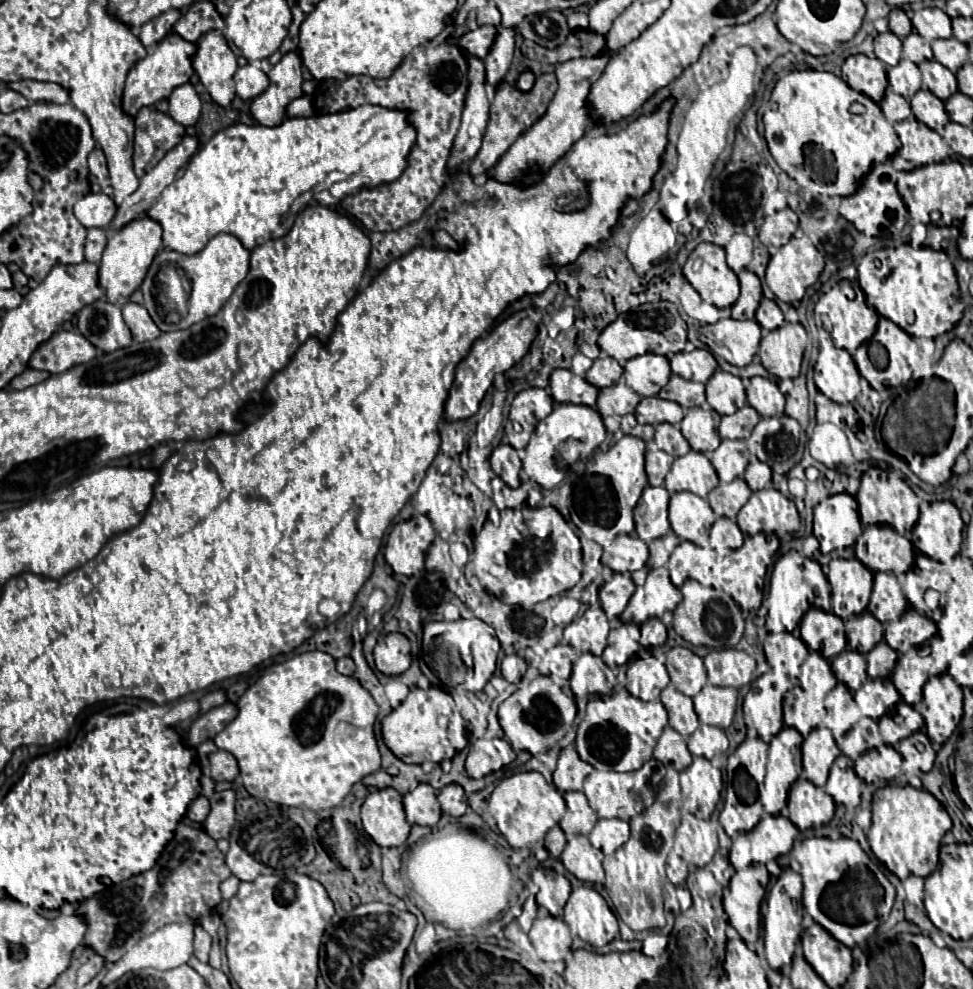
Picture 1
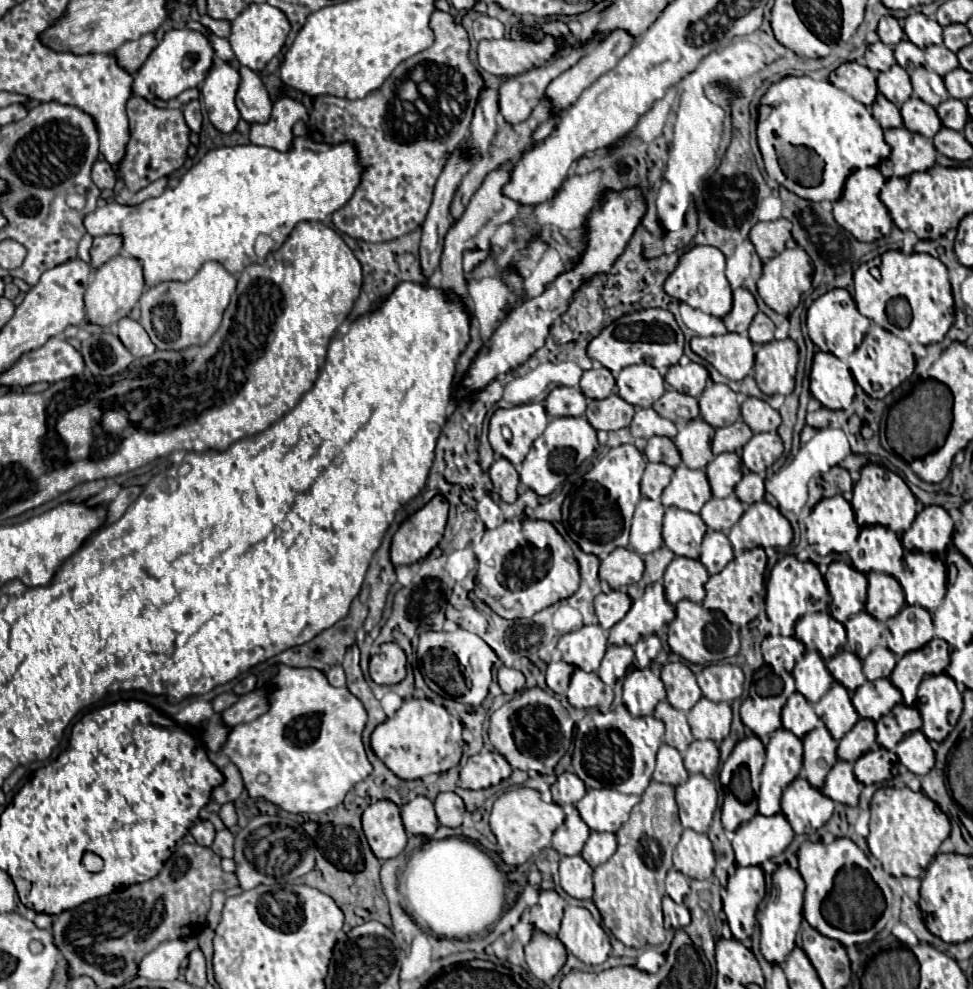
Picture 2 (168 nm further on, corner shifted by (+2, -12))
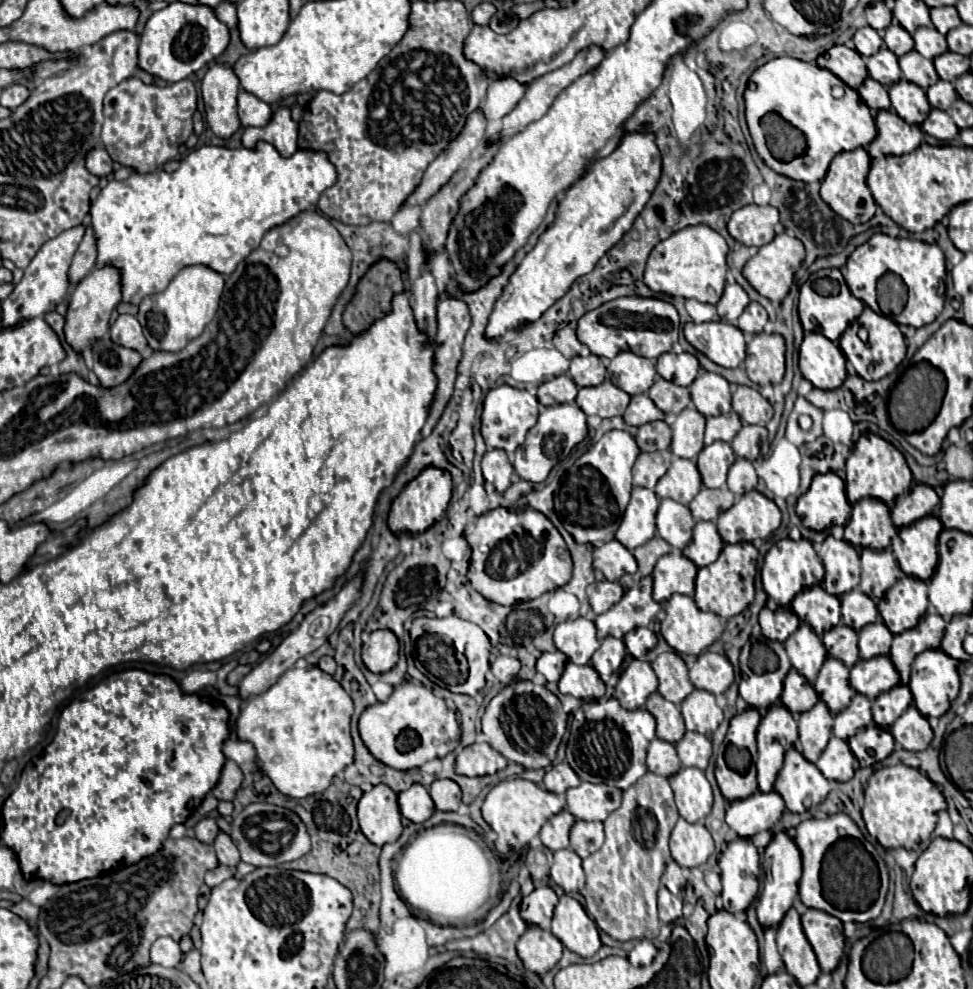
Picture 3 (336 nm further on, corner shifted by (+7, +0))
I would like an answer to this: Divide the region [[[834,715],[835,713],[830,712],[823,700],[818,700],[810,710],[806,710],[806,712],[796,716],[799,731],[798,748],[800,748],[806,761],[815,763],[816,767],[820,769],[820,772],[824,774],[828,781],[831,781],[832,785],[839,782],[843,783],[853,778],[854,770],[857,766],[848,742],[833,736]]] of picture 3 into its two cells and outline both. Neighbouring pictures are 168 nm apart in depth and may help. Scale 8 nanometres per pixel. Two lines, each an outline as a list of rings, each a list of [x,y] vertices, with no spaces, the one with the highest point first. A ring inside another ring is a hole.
[[[818,700],[810,710],[796,716],[799,731],[797,746],[806,761],[815,763],[826,748],[833,736],[834,715],[823,700]]]
[[[835,736],[830,737],[830,741],[815,764],[832,785],[853,778],[857,766],[848,742]]]

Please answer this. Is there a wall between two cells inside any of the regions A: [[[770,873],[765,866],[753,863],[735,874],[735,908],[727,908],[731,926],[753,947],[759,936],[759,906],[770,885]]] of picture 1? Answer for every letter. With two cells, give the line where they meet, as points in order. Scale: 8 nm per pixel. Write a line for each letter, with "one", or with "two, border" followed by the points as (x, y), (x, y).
A: one

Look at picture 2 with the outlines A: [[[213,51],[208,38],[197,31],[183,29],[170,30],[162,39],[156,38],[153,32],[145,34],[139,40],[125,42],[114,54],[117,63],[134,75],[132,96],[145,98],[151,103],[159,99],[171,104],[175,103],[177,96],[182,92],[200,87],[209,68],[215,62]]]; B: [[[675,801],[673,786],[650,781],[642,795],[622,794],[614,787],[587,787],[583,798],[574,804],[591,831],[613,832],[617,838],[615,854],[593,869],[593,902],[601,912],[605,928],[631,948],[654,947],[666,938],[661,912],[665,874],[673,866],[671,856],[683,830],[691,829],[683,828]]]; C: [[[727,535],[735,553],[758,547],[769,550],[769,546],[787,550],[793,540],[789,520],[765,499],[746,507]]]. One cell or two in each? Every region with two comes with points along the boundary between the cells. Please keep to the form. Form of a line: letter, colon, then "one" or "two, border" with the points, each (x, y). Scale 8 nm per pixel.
A: two, border (160, 39), (134, 72), (134, 75)
B: two, border (641, 795), (639, 801), (630, 811), (628, 818), (615, 833)
C: one

